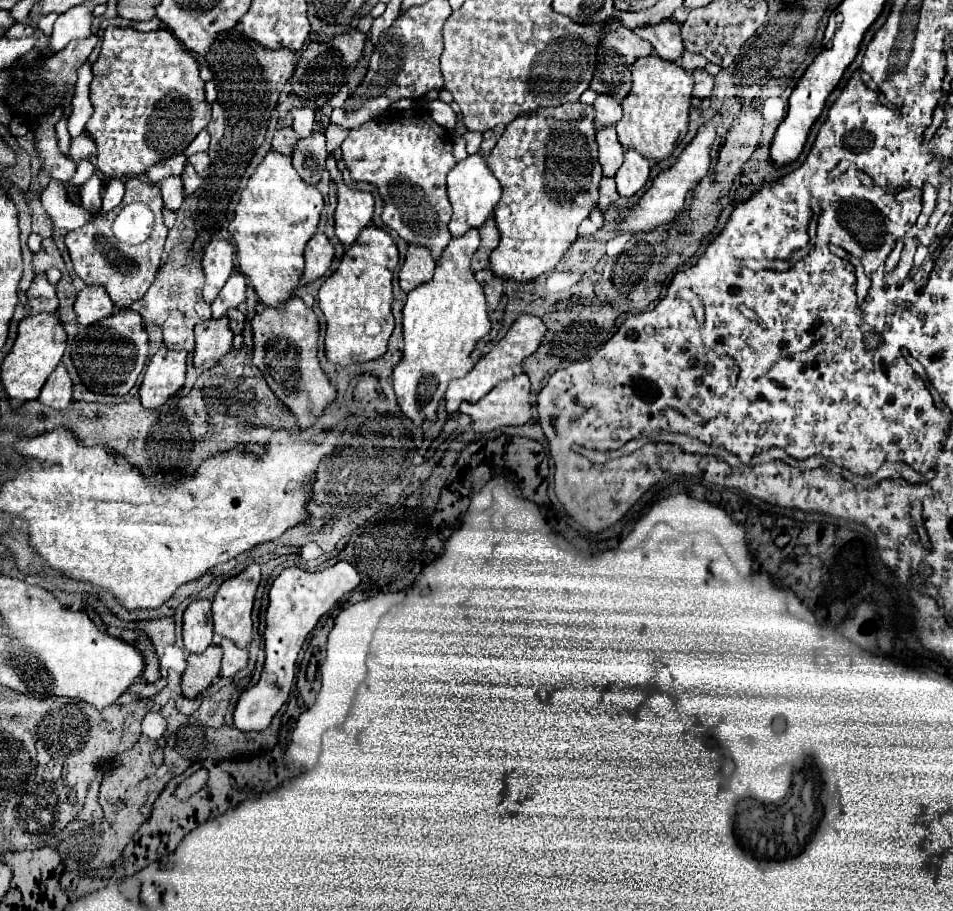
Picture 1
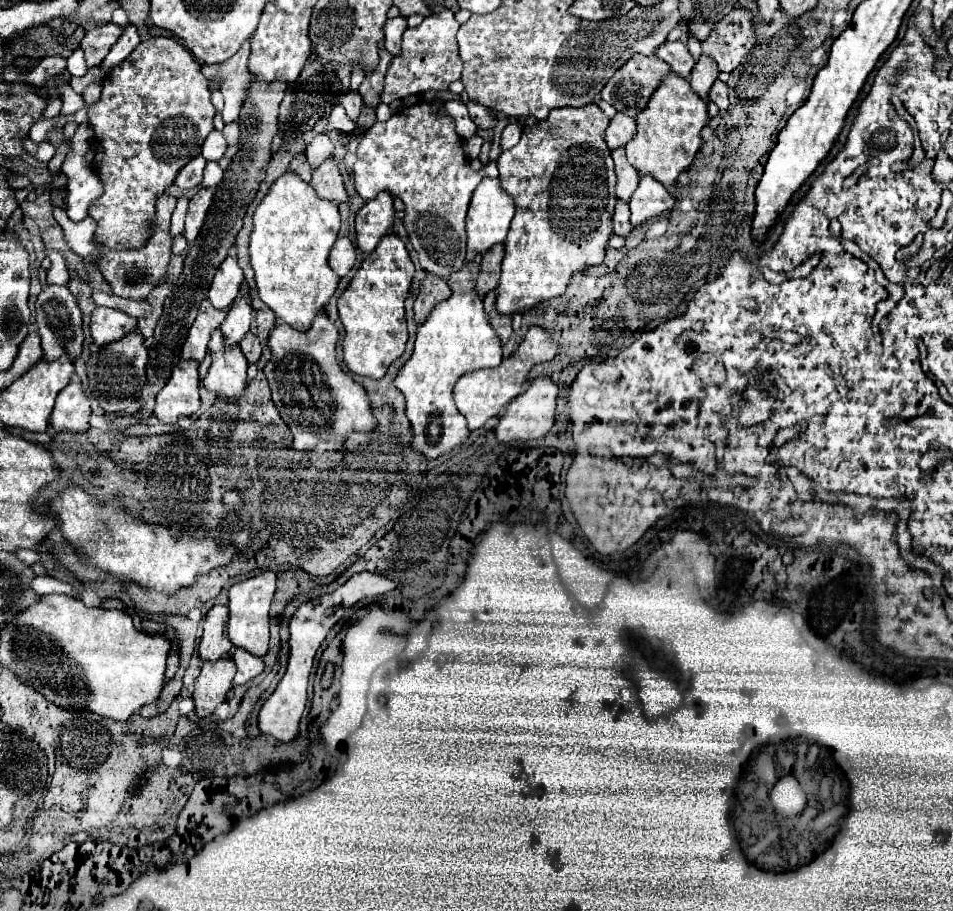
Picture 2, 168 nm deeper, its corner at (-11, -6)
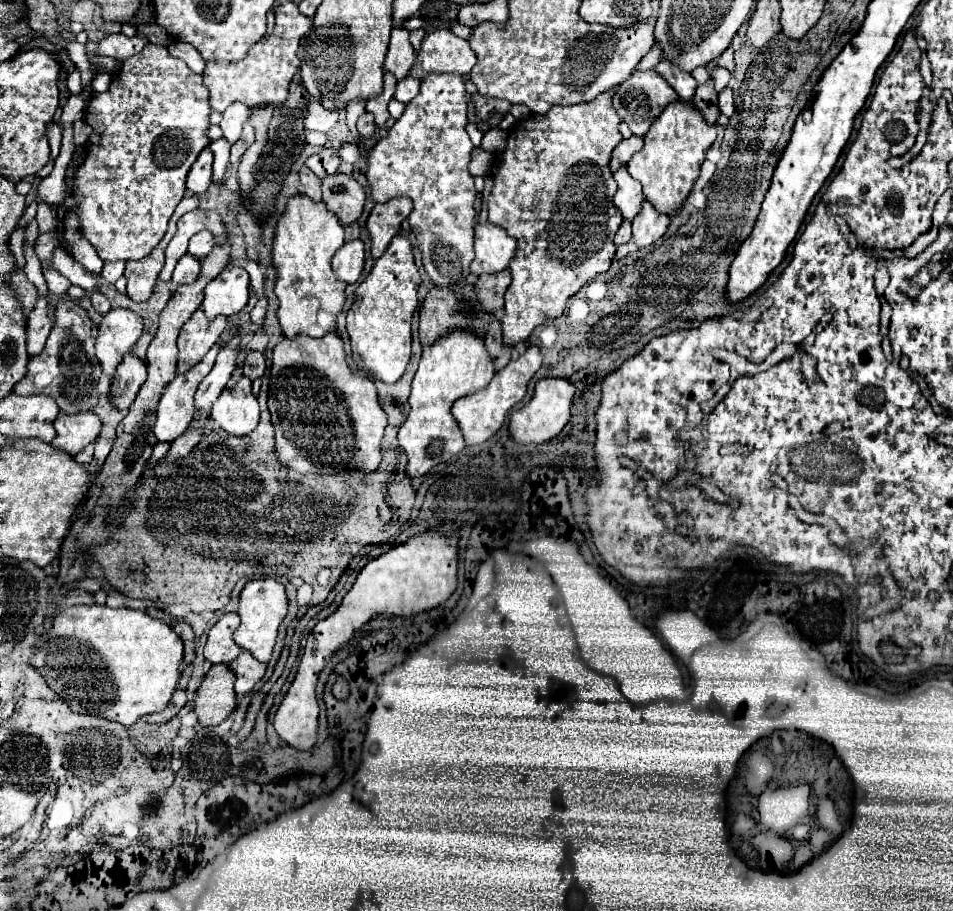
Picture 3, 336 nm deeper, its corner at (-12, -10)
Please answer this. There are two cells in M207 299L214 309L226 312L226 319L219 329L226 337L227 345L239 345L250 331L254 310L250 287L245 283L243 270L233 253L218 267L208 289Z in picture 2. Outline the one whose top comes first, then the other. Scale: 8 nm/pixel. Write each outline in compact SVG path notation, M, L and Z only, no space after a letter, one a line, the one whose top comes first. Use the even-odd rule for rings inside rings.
M233 253L224 259L212 279L207 299L214 309L225 310L235 301L242 283L245 283L243 270Z
M242 283L235 301L225 309L225 312L226 319L223 320L219 329L223 337L226 337L227 345L239 345L245 338L245 334L250 331L254 318L248 283Z

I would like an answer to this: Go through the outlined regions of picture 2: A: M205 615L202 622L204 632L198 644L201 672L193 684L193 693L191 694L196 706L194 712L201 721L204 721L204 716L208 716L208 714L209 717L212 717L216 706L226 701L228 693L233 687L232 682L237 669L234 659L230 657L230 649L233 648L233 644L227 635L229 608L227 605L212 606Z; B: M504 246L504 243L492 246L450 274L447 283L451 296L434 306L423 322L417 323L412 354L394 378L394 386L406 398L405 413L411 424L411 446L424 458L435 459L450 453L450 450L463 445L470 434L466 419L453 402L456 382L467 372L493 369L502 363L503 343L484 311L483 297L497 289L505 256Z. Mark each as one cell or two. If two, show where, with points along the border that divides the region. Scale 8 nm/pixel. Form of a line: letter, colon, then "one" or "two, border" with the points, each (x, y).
A: two, border (229, 656), (222, 656), (214, 660), (203, 660), (201, 662)
B: two, border (483, 254), (475, 282), (475, 288), (482, 297)

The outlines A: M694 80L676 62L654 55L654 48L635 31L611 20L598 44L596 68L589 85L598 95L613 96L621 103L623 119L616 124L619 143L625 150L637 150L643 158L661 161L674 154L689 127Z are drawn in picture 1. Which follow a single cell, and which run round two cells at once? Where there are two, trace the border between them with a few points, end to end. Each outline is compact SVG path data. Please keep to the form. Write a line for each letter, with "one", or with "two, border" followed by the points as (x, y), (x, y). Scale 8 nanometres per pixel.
A: two, border (653, 55), (639, 57), (631, 65), (631, 87), (621, 103)

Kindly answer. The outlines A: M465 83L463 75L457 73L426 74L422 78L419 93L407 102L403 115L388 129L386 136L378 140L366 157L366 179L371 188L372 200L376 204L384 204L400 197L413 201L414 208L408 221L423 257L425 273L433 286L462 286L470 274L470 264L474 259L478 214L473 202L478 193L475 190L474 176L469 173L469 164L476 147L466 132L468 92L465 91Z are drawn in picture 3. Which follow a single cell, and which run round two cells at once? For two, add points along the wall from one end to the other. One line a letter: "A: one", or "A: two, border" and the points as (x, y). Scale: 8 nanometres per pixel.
A: one

